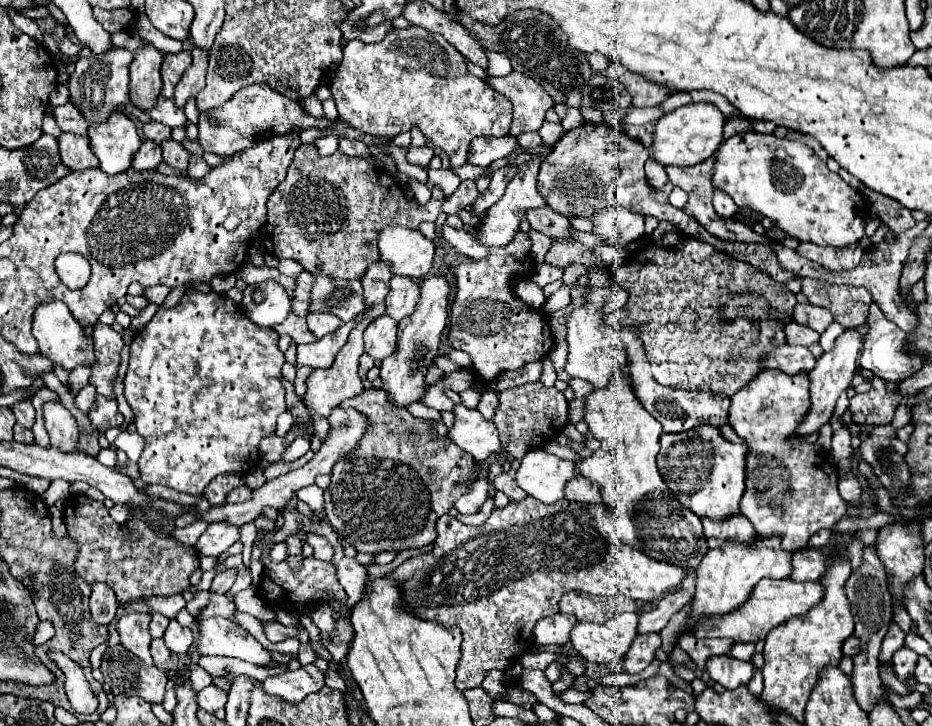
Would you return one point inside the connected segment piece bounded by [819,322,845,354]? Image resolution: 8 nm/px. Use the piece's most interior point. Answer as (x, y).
(827, 341)

